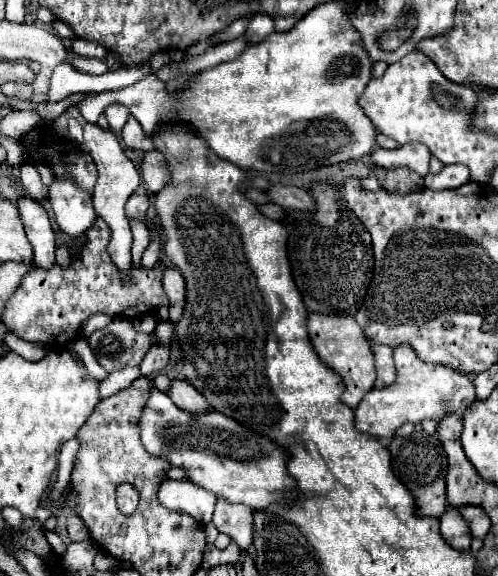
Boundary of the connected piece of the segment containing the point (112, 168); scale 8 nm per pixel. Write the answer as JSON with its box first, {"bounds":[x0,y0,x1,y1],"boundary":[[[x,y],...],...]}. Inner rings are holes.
{"bounds":[53,107,141,277],"boundary":[[[73,107],[67,109],[67,113],[65,113],[61,119],[55,121],[55,125],[59,125],[59,127],[53,127],[57,133],[67,135],[67,133],[65,133],[65,127],[67,127],[67,125],[63,125],[63,121],[65,121],[67,117],[73,117],[73,119],[83,127],[83,141],[81,141],[79,147],[91,155],[91,159],[93,159],[93,163],[95,163],[95,167],[97,167],[97,173],[99,173],[99,179],[97,179],[95,189],[93,189],[93,205],[95,205],[97,215],[101,215],[101,217],[107,221],[111,233],[113,233],[107,251],[109,251],[113,263],[115,263],[115,265],[121,269],[121,273],[125,273],[125,277],[127,277],[129,267],[131,267],[131,243],[133,243],[133,237],[131,237],[131,229],[129,229],[127,215],[125,215],[125,203],[127,203],[127,199],[133,195],[133,191],[141,185],[141,177],[139,177],[135,165],[125,157],[125,153],[123,153],[123,149],[121,149],[121,145],[119,145],[119,139],[117,139],[111,131],[105,131],[105,129],[101,129],[101,127],[93,127],[93,125],[85,127],[87,121],[79,115],[77,109],[73,109]]]}

